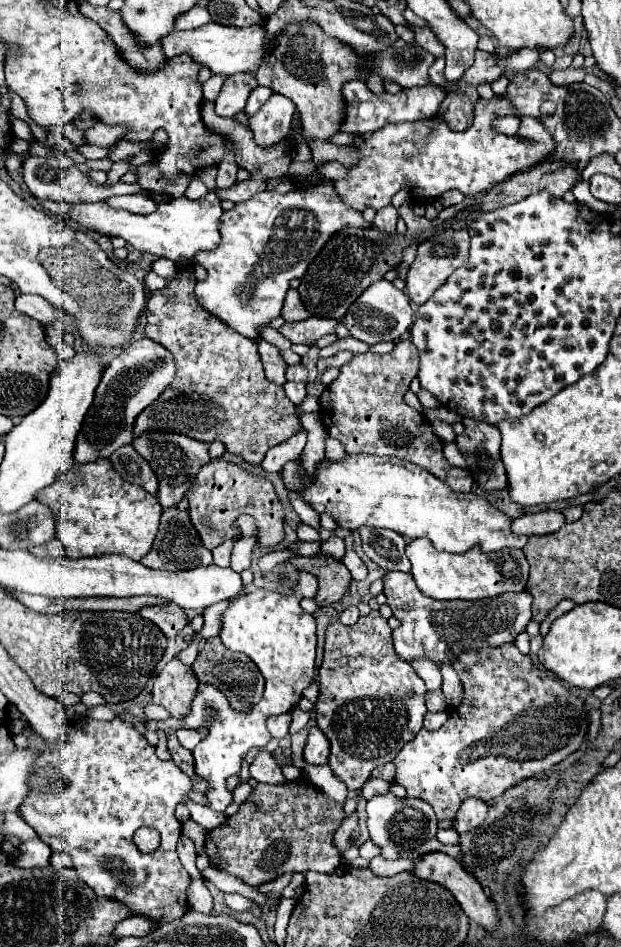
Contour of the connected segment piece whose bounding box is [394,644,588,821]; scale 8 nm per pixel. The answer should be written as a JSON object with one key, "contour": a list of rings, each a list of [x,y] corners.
{"contour":[[[514,644],[504,648],[482,648],[482,652],[462,652],[452,664],[458,672],[464,698],[458,706],[450,706],[448,720],[442,728],[428,732],[420,730],[394,758],[396,782],[402,784],[410,798],[422,798],[432,804],[438,821],[452,819],[466,798],[488,798],[490,780],[514,778],[514,786],[540,772],[548,772],[554,762],[562,762],[580,748],[588,734],[588,712],[584,696],[572,694],[562,680],[534,666],[532,658],[522,654]]]}

